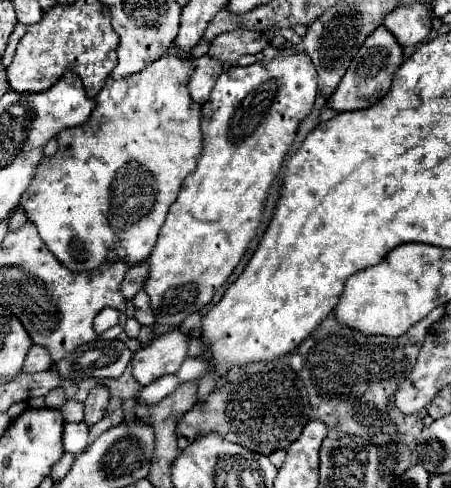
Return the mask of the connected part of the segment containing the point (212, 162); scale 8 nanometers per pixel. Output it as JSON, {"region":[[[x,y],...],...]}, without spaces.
{"region":[[[302,53],[292,57],[278,55],[250,67],[236,65],[218,77],[216,87],[202,105],[200,125],[204,143],[198,165],[194,173],[184,179],[178,199],[170,205],[168,217],[160,229],[158,243],[148,257],[150,273],[144,281],[144,291],[148,291],[156,323],[170,327],[180,325],[190,313],[204,309],[212,301],[216,289],[232,275],[250,239],[256,235],[270,185],[282,167],[300,121],[312,111],[314,99],[316,69],[308,55]]]}

